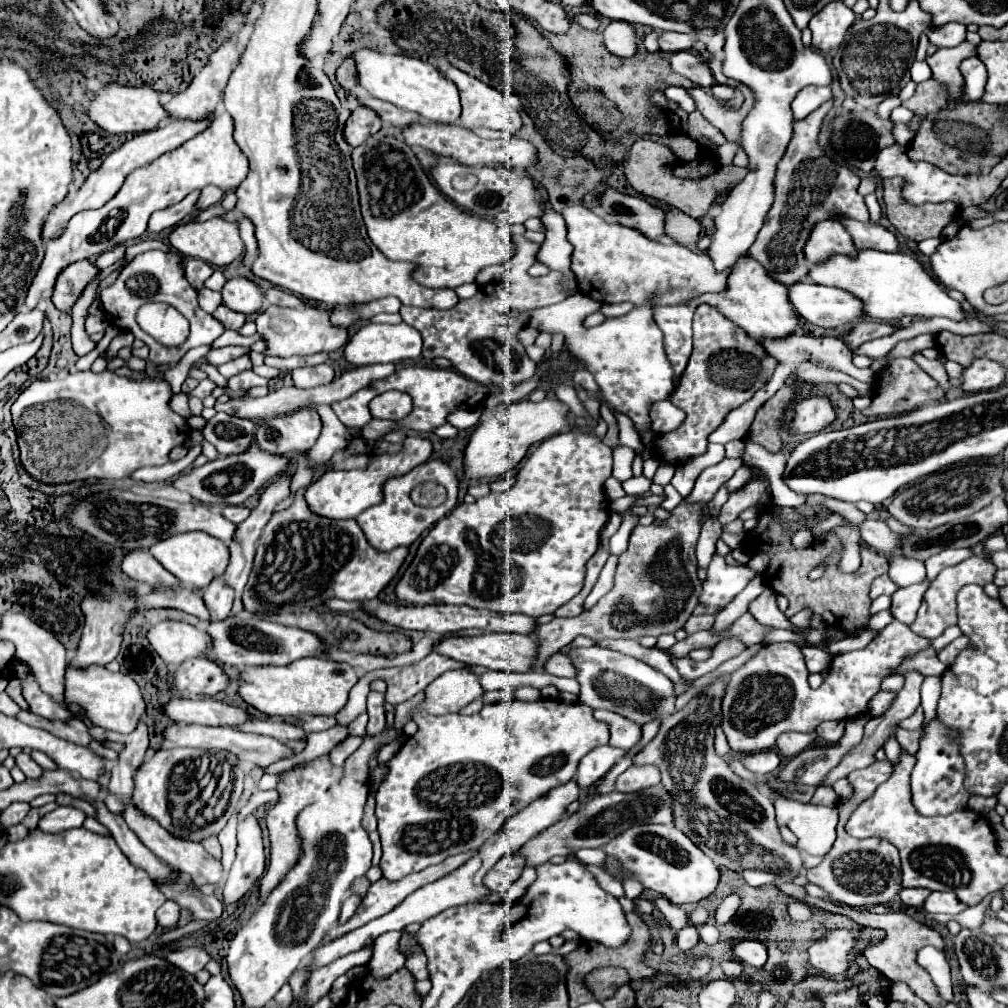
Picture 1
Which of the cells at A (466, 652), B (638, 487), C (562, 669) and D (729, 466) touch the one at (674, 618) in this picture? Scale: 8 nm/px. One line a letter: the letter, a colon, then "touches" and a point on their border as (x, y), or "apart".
A: touches (538, 651)
B: apart
C: touches (548, 659)
D: touches (694, 503)

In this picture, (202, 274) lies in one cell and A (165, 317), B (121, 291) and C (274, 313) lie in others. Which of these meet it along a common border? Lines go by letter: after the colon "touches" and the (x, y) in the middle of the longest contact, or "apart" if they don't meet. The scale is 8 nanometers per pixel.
A: apart
B: touches (186, 278)
C: apart

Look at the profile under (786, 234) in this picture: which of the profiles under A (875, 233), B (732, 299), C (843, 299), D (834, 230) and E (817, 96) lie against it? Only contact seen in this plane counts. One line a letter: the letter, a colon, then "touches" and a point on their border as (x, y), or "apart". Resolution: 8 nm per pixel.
A: touches (852, 219)
B: touches (766, 270)
C: touches (797, 283)
D: touches (808, 239)
E: touches (812, 111)

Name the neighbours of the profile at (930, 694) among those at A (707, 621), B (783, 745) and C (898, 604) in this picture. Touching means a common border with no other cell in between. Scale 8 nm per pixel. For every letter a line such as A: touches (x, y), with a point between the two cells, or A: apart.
A: apart
B: apart
C: apart

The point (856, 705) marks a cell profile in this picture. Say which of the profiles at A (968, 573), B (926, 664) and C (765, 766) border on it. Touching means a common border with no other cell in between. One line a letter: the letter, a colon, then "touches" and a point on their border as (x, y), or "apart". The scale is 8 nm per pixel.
A: touches (920, 635)
B: touches (911, 658)
C: touches (756, 752)

